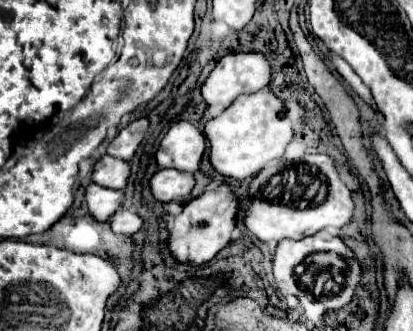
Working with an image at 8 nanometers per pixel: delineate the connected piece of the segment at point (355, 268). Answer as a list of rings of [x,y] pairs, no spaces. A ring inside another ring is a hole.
[[[325,230],[299,242],[279,242],[277,254],[273,258],[273,276],[277,280],[279,292],[283,296],[295,296],[299,302],[317,302],[325,310],[339,310],[351,304],[351,298],[355,298],[355,290],[361,282],[361,274],[363,266],[355,252],[339,236],[333,236]]]

